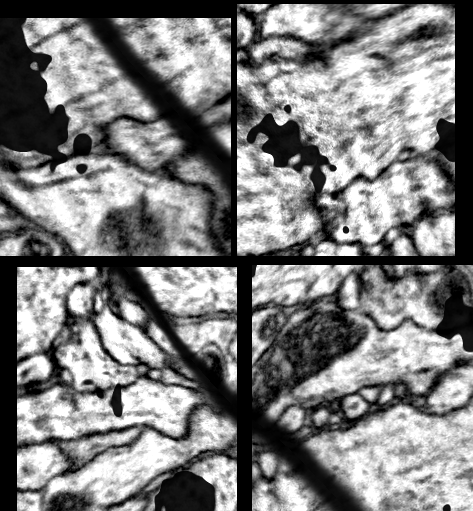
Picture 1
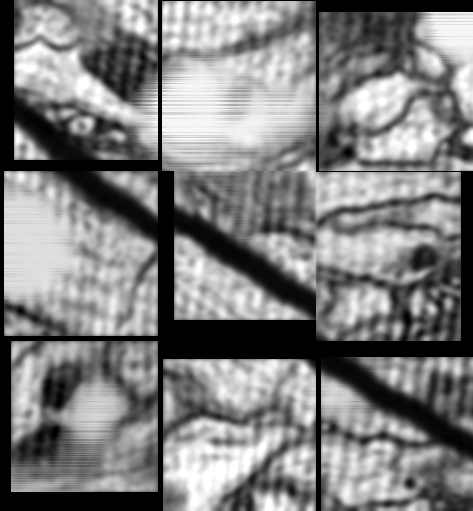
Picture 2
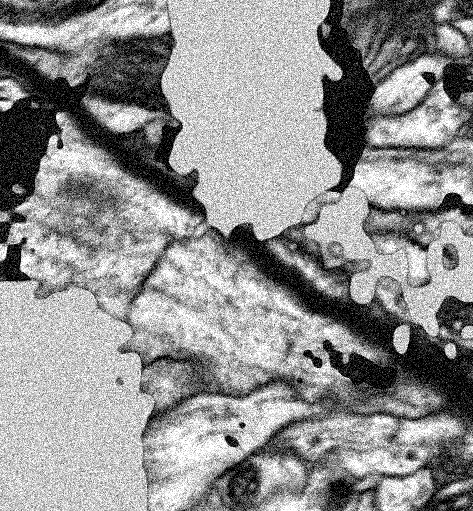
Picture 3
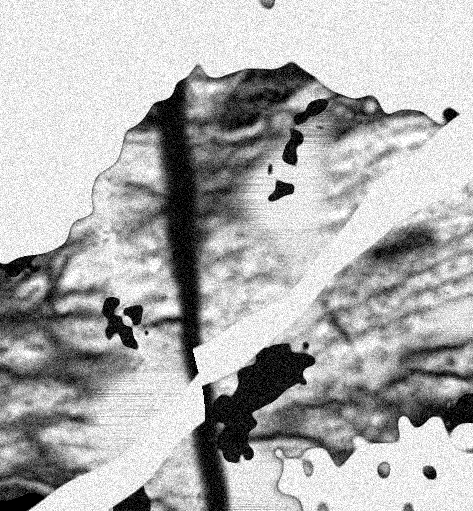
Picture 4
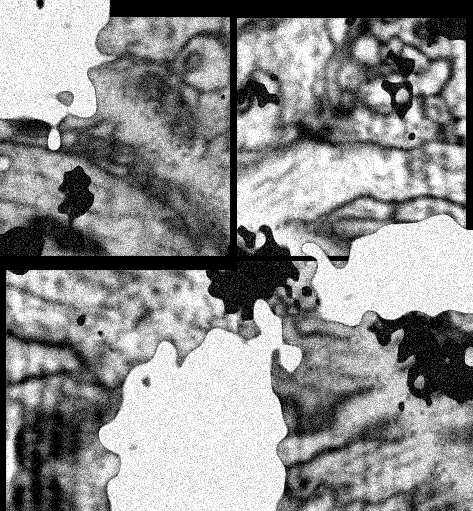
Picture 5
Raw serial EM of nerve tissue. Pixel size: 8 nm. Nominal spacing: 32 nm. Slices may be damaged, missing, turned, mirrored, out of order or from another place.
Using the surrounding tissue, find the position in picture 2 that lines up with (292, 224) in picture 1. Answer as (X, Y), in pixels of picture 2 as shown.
(464, 473)

